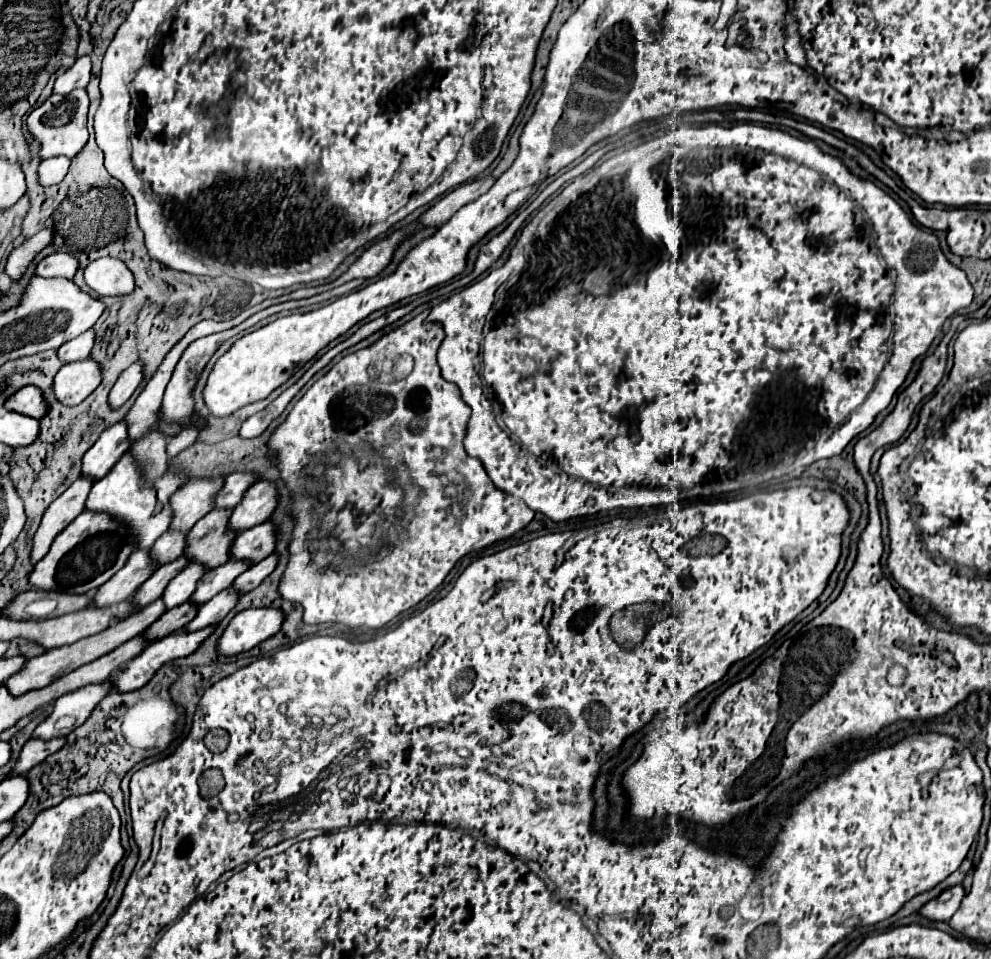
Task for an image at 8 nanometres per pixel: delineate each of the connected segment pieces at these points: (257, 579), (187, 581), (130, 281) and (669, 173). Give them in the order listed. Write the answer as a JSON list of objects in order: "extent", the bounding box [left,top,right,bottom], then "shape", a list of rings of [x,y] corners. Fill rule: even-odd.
[{"extent":[232,556,278,596],"shape":[[[268,556],[264,558],[262,562],[250,566],[244,574],[240,574],[234,582],[232,582],[232,590],[236,590],[240,596],[254,590],[274,568],[276,568],[276,562],[278,562],[278,556]]]},{"extent":[162,564,206,610],"shape":[[[188,564],[176,578],[172,578],[172,582],[168,582],[168,586],[162,594],[166,610],[184,604],[192,596],[192,592],[196,590],[196,582],[200,580],[200,576],[204,572],[206,570],[200,564]]]},{"extent":[84,258,134,296],"shape":[[[98,258],[84,268],[84,282],[98,296],[130,294],[134,290],[134,278],[128,266],[116,258]]]},{"extent":[430,124,974,522],"shape":[[[706,124],[702,128],[678,126],[650,142],[618,152],[604,160],[598,168],[590,170],[590,174],[586,172],[572,180],[572,184],[550,200],[524,230],[530,230],[532,234],[524,246],[524,254],[523,250],[516,253],[513,247],[509,259],[498,272],[497,269],[492,270],[484,280],[442,300],[430,310],[430,316],[440,320],[446,332],[446,338],[438,350],[438,366],[442,376],[460,386],[462,400],[472,410],[464,438],[468,454],[484,464],[498,490],[522,498],[534,512],[542,512],[554,522],[614,508],[656,506],[670,502],[670,494],[606,492],[606,486],[670,490],[674,494],[694,486],[710,486],[710,494],[720,494],[746,488],[748,484],[756,486],[772,478],[780,478],[782,472],[788,474],[796,466],[810,466],[816,460],[842,454],[852,436],[866,430],[878,412],[888,407],[894,392],[904,382],[904,376],[910,372],[912,362],[926,354],[942,324],[958,310],[970,306],[974,298],[974,288],[968,282],[966,272],[944,256],[938,236],[918,228],[892,196],[888,196],[874,182],[852,174],[840,158],[822,152],[812,140],[806,142],[790,136],[788,132],[758,124],[738,124],[732,128],[716,124]],[[511,274],[520,276],[514,284],[504,286]],[[890,304],[894,304],[896,312],[892,354],[888,354],[888,336],[892,328]],[[672,370],[676,370],[676,410],[672,410]],[[796,406],[800,406],[800,430],[796,430]],[[496,412],[508,432],[496,424]],[[736,460],[740,460],[740,466],[750,464],[750,474],[754,472],[754,478],[740,476]]]}]

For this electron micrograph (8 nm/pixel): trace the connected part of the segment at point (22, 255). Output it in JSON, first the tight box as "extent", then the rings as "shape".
{"extent":[6,228,52,280],"shape":[[[46,228],[46,230],[40,230],[36,236],[32,236],[30,240],[22,242],[18,248],[12,250],[10,258],[8,258],[8,264],[6,264],[6,274],[12,278],[12,280],[18,280],[24,270],[28,268],[28,264],[34,260],[34,256],[52,242],[52,230]]]}

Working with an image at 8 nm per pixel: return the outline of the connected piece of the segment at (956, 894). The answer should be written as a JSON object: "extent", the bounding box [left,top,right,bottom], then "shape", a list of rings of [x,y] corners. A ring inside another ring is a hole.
{"extent":[920,884,964,922],"shape":[[[958,884],[958,886],[952,886],[948,890],[944,890],[938,898],[926,902],[922,908],[920,908],[920,914],[926,918],[926,920],[934,920],[934,922],[948,922],[954,912],[960,908],[960,902],[964,898],[964,888]]]}

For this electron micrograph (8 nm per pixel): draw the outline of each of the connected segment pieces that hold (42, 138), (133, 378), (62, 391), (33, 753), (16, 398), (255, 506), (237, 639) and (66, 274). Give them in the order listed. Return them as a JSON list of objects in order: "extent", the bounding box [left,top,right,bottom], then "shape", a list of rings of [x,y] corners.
[{"extent":[26,88,88,160],"shape":[[[84,88],[72,90],[68,96],[52,94],[42,106],[34,108],[26,116],[28,132],[34,136],[40,148],[40,160],[52,158],[52,156],[66,156],[74,158],[84,144],[88,142],[88,128],[86,128],[86,114],[88,114],[88,94]]]},{"extent":[108,362,142,410],"shape":[[[134,362],[130,368],[126,368],[126,370],[118,376],[116,384],[112,386],[110,396],[108,396],[110,408],[114,408],[114,410],[120,408],[120,406],[134,394],[136,386],[140,384],[140,380],[142,380],[142,366],[140,366],[138,362]]]},{"extent":[52,360,100,404],"shape":[[[94,360],[64,364],[54,378],[52,390],[60,404],[80,404],[100,384],[100,366]]]},{"extent":[6,738,64,778],"shape":[[[52,738],[52,740],[28,740],[16,760],[16,764],[12,766],[12,770],[6,774],[6,778],[10,778],[12,774],[24,774],[30,768],[34,768],[36,764],[40,764],[46,756],[54,754],[56,750],[60,750],[64,746],[64,738]]]},{"extent":[4,386,46,418],"shape":[[[24,386],[16,390],[12,396],[6,398],[4,408],[32,418],[42,418],[46,414],[46,402],[42,398],[42,392],[36,386]]]},{"extent":[228,482,276,532],"shape":[[[256,482],[246,492],[240,504],[232,510],[228,530],[242,532],[268,520],[276,506],[276,488],[270,482]]]},{"extent":[216,608,284,656],"shape":[[[250,608],[238,612],[222,636],[218,638],[216,652],[220,656],[238,656],[274,636],[280,630],[284,614],[276,608]]]},{"extent":[36,254,78,280],"shape":[[[50,254],[38,266],[36,274],[44,278],[68,278],[72,280],[78,270],[78,260],[72,254]]]}]

